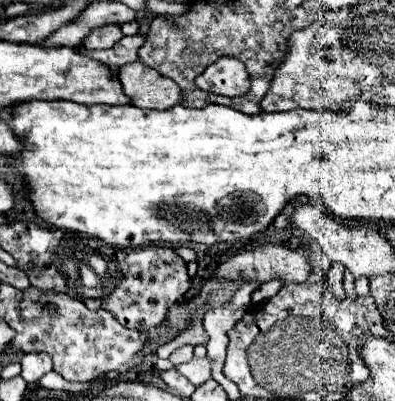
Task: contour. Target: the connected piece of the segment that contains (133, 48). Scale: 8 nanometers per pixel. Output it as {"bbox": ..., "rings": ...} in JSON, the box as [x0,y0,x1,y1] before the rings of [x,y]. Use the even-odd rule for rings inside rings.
{"bbox":[85,35,145,67],"rings":[[[131,35],[131,37],[123,37],[121,41],[117,41],[117,45],[113,45],[111,49],[103,49],[103,51],[85,51],[89,55],[93,55],[97,61],[105,63],[105,65],[113,65],[113,67],[121,67],[125,63],[137,61],[139,59],[139,49],[145,43],[143,35]]]}

